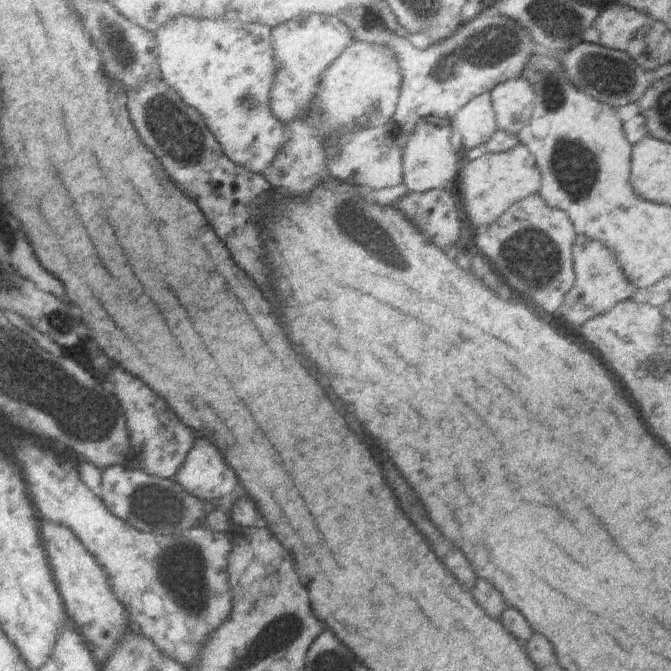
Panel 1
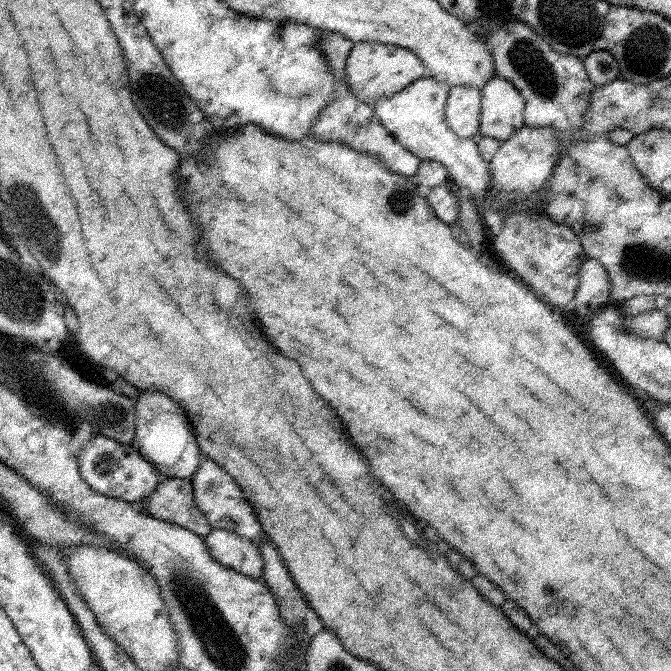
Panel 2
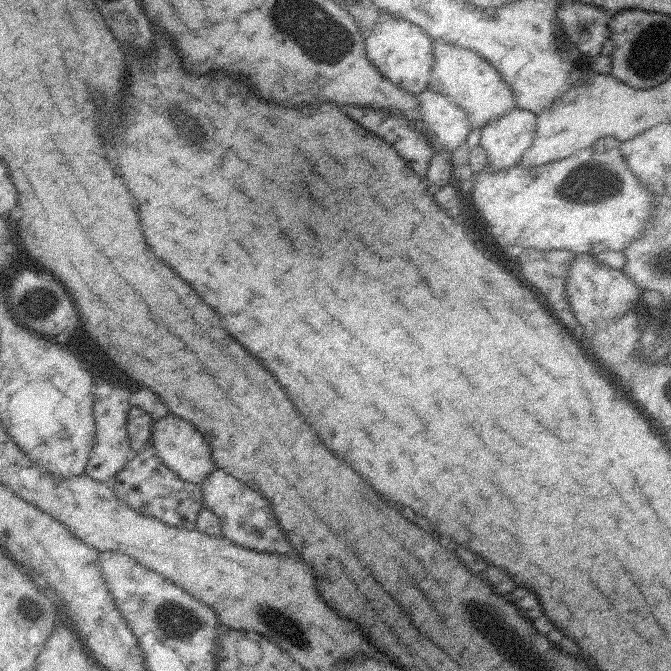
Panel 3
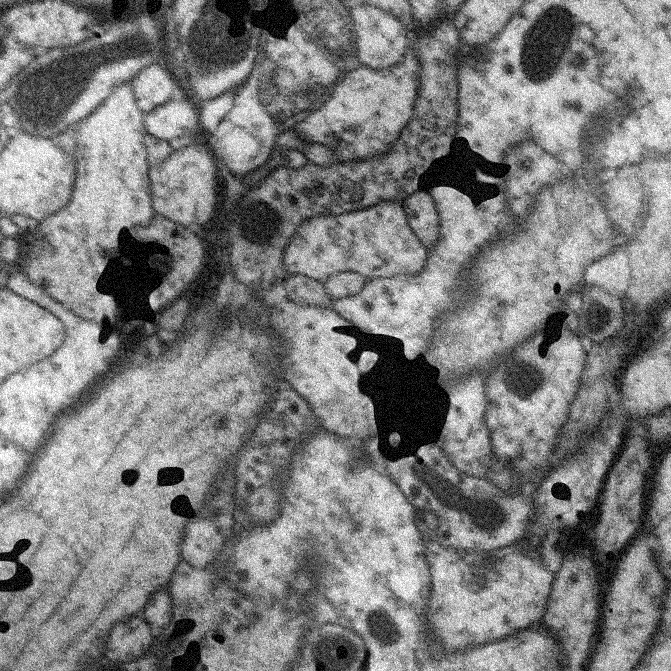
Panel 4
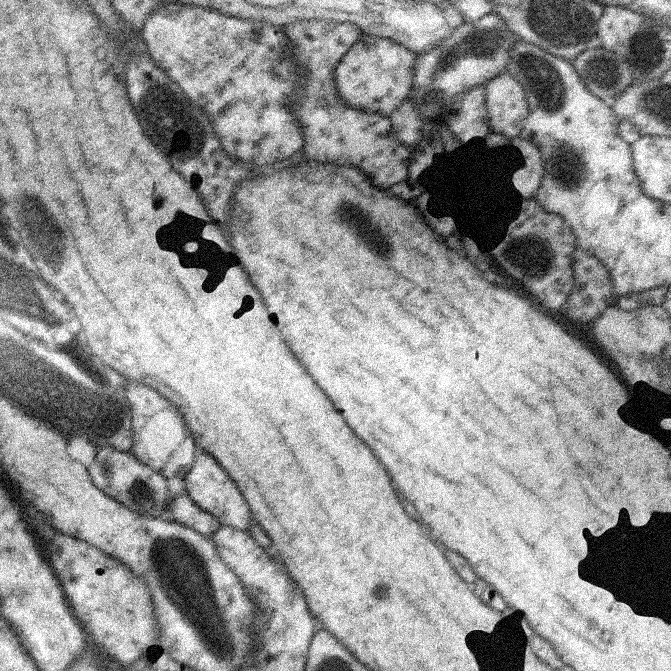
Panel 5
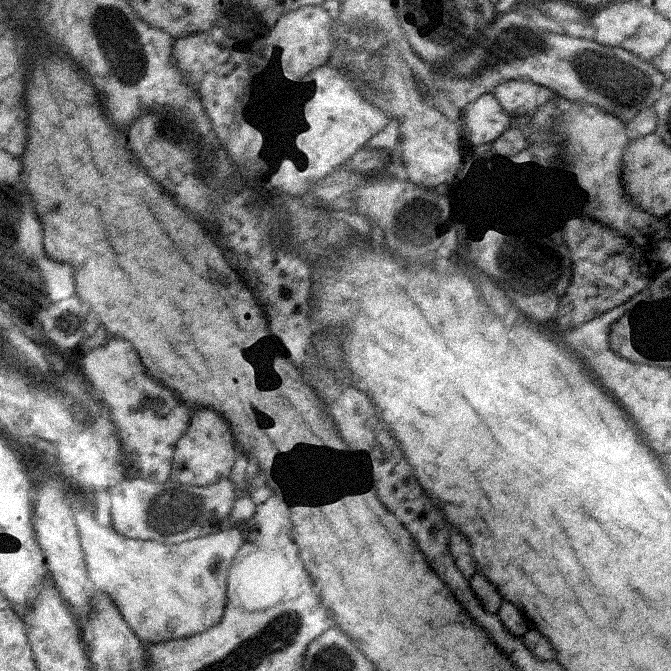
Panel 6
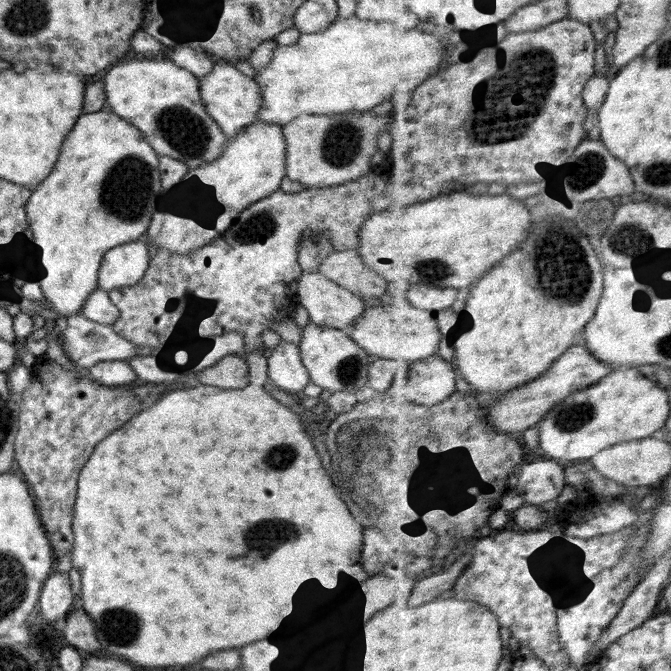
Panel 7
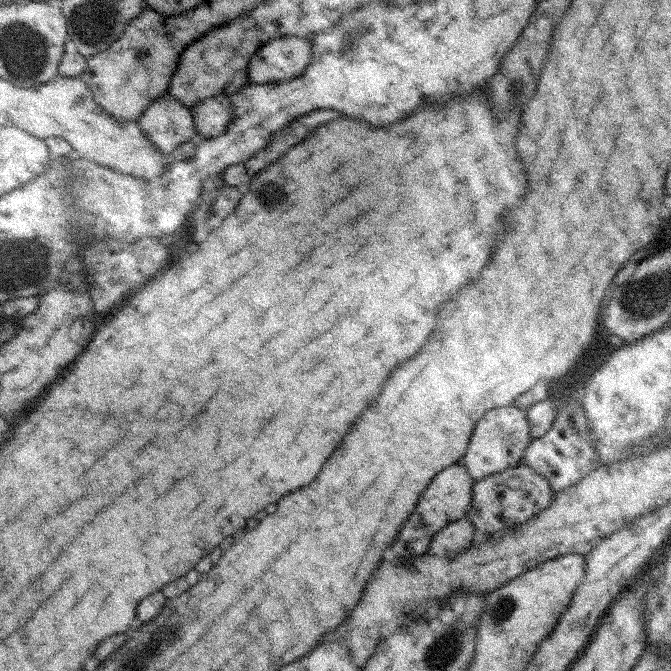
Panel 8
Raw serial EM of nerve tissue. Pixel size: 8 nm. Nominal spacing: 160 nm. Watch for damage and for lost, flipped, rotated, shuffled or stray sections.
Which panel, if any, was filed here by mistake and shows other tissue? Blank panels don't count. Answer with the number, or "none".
7

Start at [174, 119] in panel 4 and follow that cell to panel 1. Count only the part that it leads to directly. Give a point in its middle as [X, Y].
[475, 124]

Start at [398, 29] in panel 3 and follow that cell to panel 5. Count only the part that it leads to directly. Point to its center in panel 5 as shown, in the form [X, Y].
[375, 76]

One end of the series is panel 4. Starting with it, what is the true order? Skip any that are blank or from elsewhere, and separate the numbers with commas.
4, 6, 1, 5, 2, 8, 3

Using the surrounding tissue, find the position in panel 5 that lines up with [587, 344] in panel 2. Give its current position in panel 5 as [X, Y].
[587, 344]

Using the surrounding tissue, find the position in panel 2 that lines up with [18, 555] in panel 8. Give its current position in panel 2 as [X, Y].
[652, 555]

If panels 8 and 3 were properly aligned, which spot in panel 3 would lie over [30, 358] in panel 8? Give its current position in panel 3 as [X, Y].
[640, 358]

